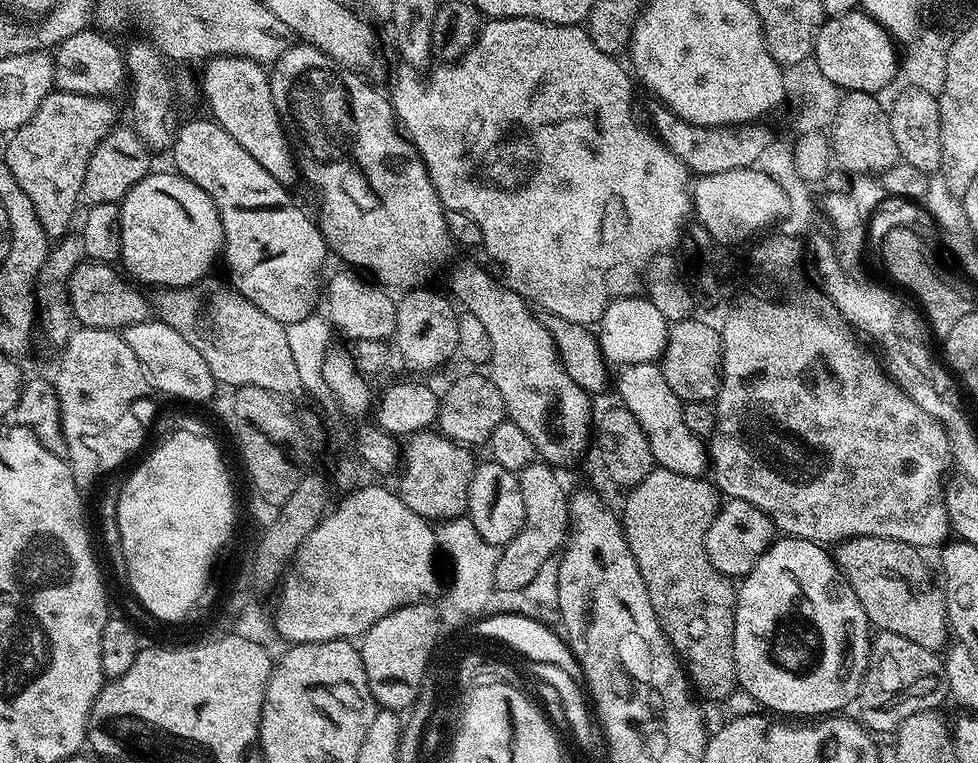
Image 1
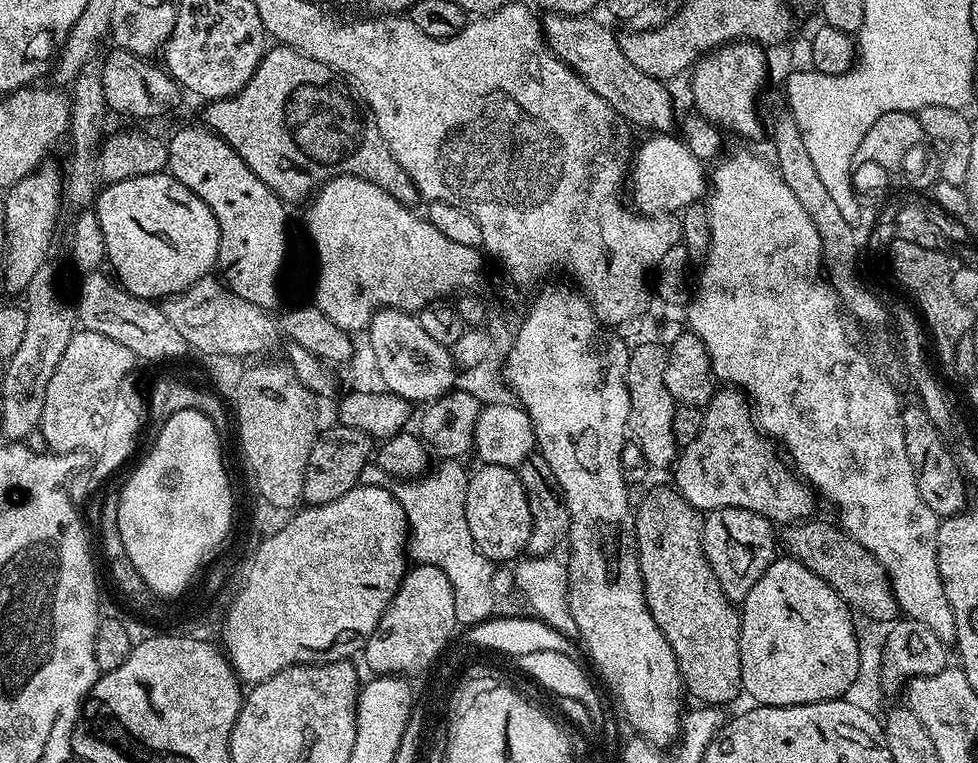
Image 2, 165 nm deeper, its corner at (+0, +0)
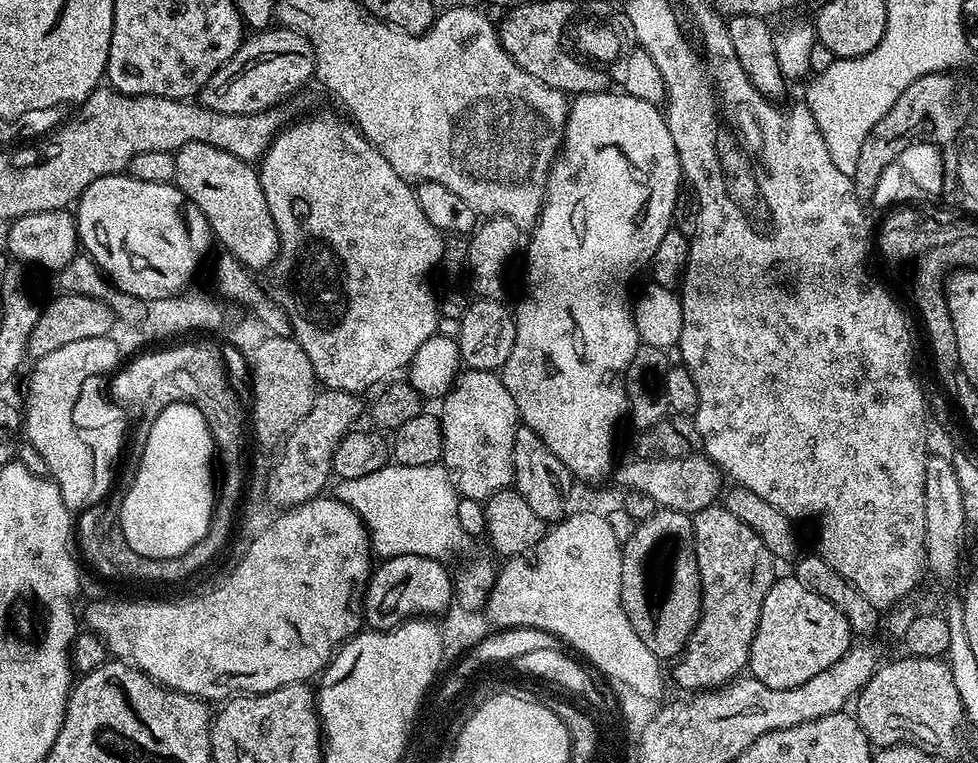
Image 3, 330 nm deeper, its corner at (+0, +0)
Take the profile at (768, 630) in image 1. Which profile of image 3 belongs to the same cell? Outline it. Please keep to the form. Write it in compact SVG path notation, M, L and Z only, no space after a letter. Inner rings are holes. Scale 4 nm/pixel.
M795 575L773 580L766 598L762 602L762 610L758 618L758 630L752 640L748 655L748 668L751 675L761 680L766 686L786 690L790 686L802 686L802 682L810 682L814 674L822 674L842 654L846 654L854 643L854 633L848 625L848 620L826 598L822 598L814 590L810 590L802 582L798 582Z

